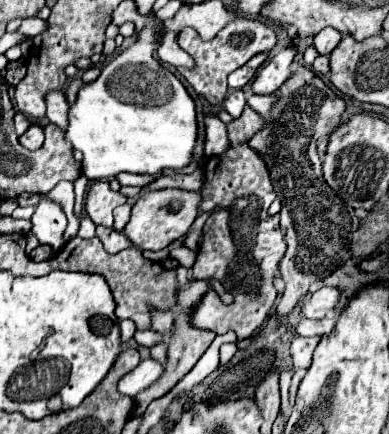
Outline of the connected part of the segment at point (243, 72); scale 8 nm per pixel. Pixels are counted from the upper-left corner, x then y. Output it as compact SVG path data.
M257 54L253 56L253 60L249 60L249 64L243 64L237 72L231 72L229 74L229 88L235 90L235 88L243 88L245 84L251 82L251 78L255 76L257 68L267 60L267 54Z

